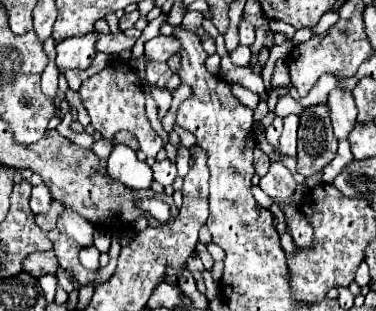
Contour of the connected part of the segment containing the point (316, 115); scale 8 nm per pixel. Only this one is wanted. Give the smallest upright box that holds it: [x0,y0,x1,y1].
[296,106,336,176]

